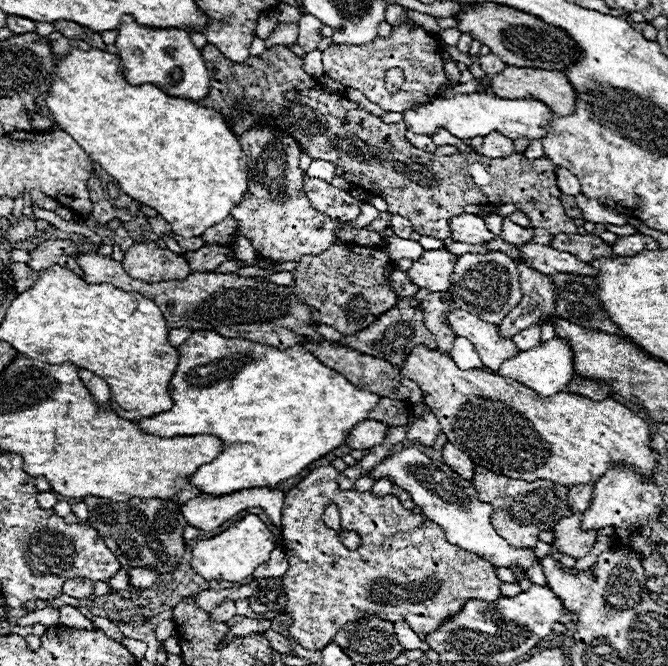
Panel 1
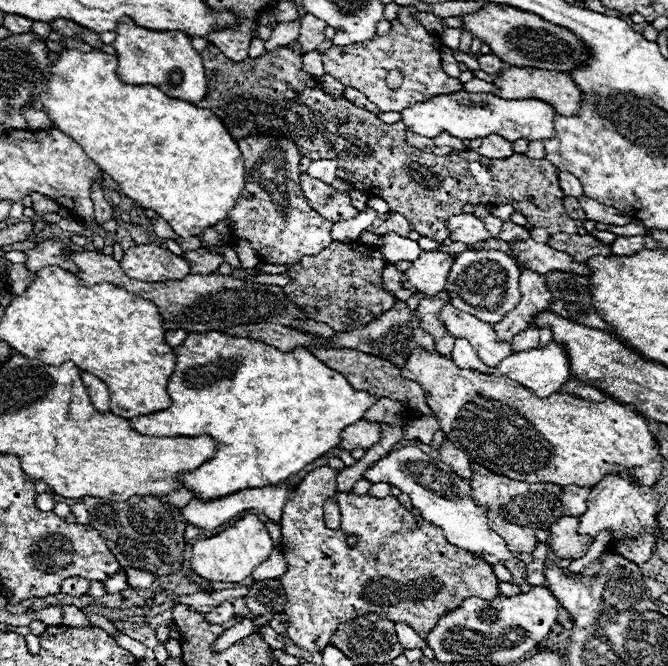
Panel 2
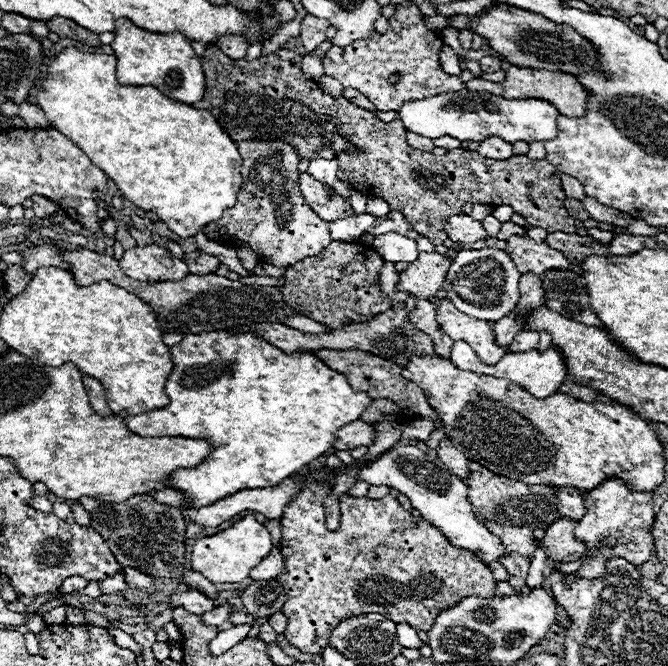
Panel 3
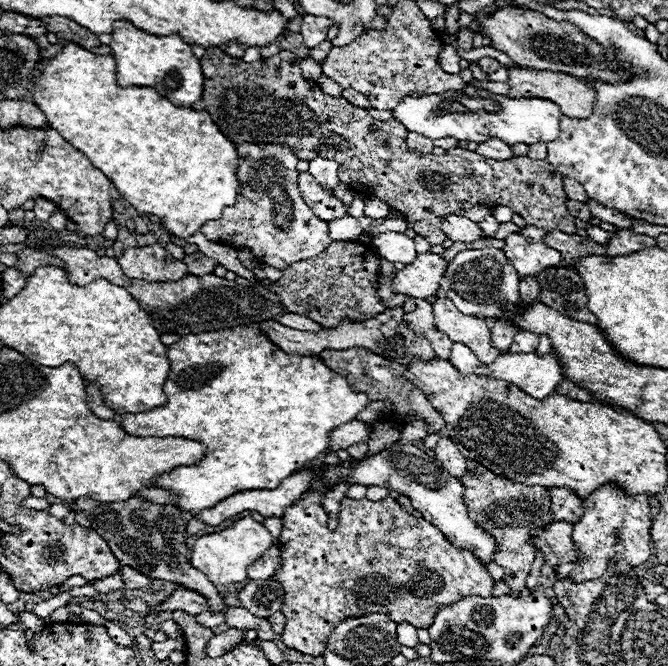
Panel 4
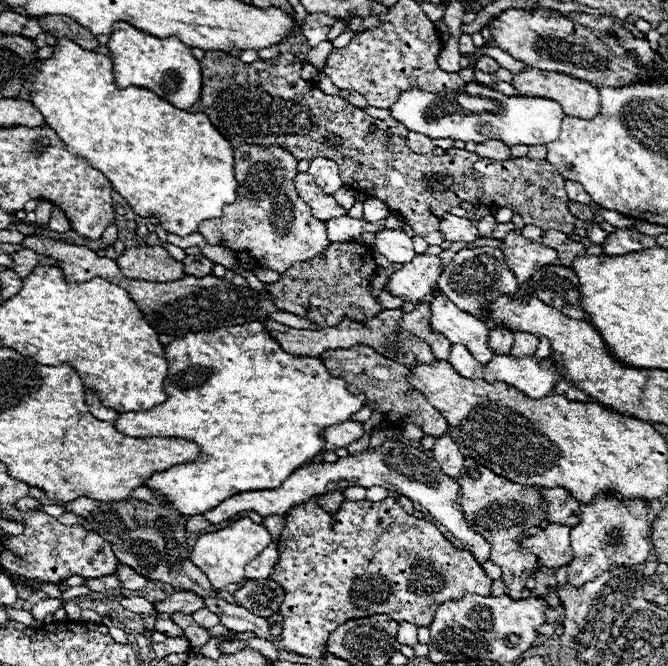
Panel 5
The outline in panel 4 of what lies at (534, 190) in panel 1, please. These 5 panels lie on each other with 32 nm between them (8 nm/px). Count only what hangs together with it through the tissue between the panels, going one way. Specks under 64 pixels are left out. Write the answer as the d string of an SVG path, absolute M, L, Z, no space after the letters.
M208 48L200 58L204 68L204 92L202 98L192 106L194 110L204 110L212 116L214 124L220 128L224 136L228 136L236 146L242 142L250 144L284 144L288 146L298 160L314 160L314 158L332 158L338 162L340 180L350 184L356 192L374 190L374 196L384 200L392 210L400 212L408 226L424 236L432 246L442 244L446 240L440 230L440 222L444 216L458 210L464 202L486 204L486 206L508 206L516 214L524 218L526 224L538 226L542 230L560 230L572 234L576 230L574 216L566 208L566 192L562 174L546 160L530 160L528 156L510 158L508 162L492 162L488 158L480 158L476 152L464 148L450 148L442 156L434 154L416 154L406 144L408 130L398 120L376 120L364 108L352 106L348 100L340 96L324 94L316 82L302 78L300 58L294 52L282 50L276 56L256 62L242 62L240 58L232 58L222 50Z

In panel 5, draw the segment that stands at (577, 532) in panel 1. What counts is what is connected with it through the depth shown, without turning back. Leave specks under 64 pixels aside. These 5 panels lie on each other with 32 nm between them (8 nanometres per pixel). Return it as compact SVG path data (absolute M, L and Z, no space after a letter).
M550 524L542 532L526 538L520 548L530 550L538 558L540 570L552 570L568 564L574 554L570 550L570 528Z

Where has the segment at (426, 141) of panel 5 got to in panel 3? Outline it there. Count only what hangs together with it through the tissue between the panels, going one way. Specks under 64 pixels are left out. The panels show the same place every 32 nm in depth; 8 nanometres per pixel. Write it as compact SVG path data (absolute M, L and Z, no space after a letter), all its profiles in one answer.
M408 132L408 146L420 150L420 152L432 152L434 150L434 144L430 138L424 138L420 134L414 134L414 132Z

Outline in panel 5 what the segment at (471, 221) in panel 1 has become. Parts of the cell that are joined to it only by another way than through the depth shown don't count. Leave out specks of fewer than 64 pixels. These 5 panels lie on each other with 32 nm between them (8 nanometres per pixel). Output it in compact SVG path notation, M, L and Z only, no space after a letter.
M444 214L440 218L440 232L444 240L450 242L474 242L478 238L478 230L472 226L468 218Z

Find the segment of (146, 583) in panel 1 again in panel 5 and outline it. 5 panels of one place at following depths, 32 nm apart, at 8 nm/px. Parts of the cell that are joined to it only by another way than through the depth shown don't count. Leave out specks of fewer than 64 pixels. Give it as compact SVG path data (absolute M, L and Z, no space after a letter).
M122 564L116 566L116 576L118 576L122 588L128 588L128 590L140 590L142 586L148 584L148 580L144 576L140 576L138 572L134 572L132 568L122 566Z

